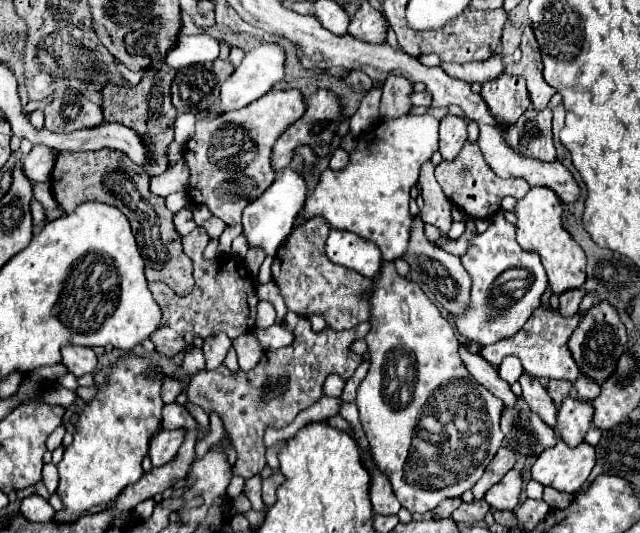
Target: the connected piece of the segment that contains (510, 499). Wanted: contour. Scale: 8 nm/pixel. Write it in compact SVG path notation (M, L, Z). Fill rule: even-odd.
M510 470L498 484L494 484L484 500L496 508L496 510L514 510L520 504L520 492L522 492L522 474L516 470Z

